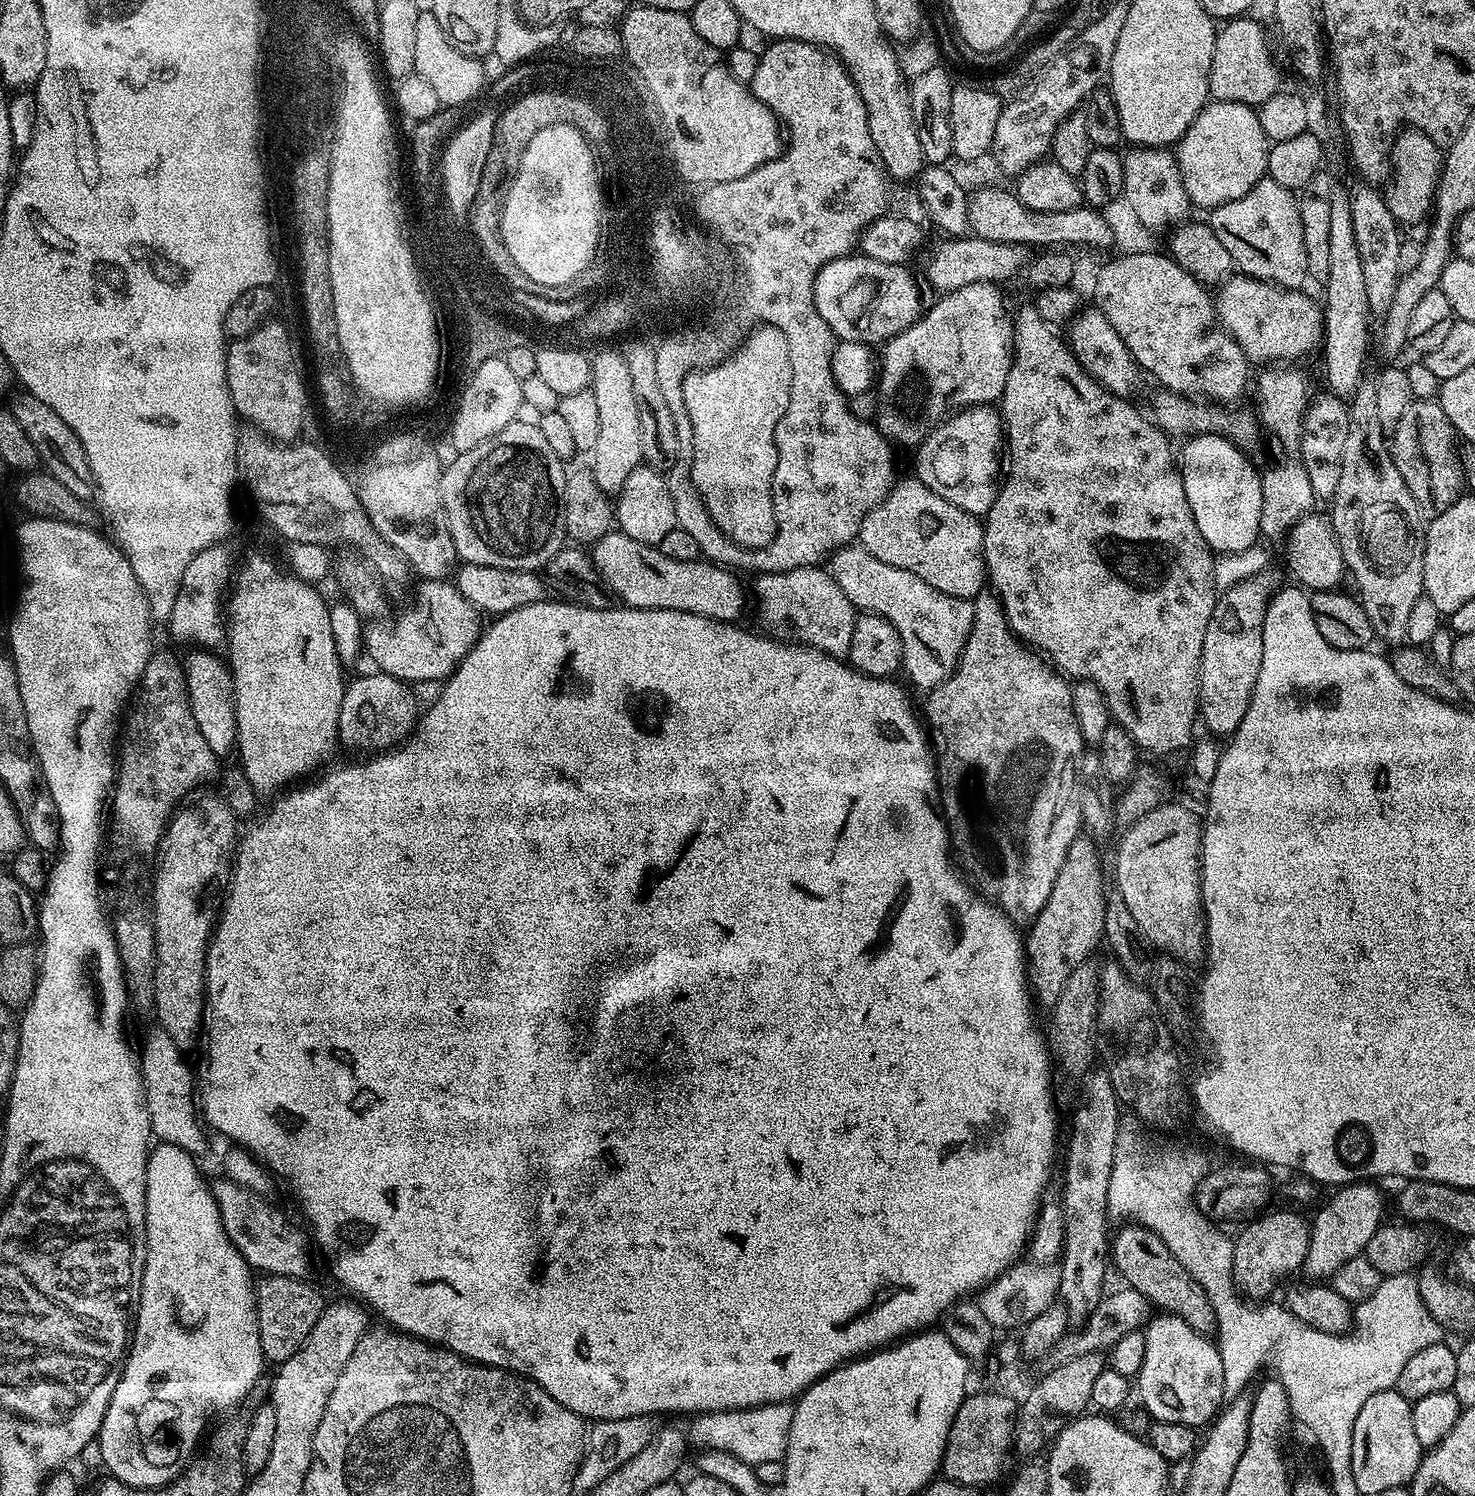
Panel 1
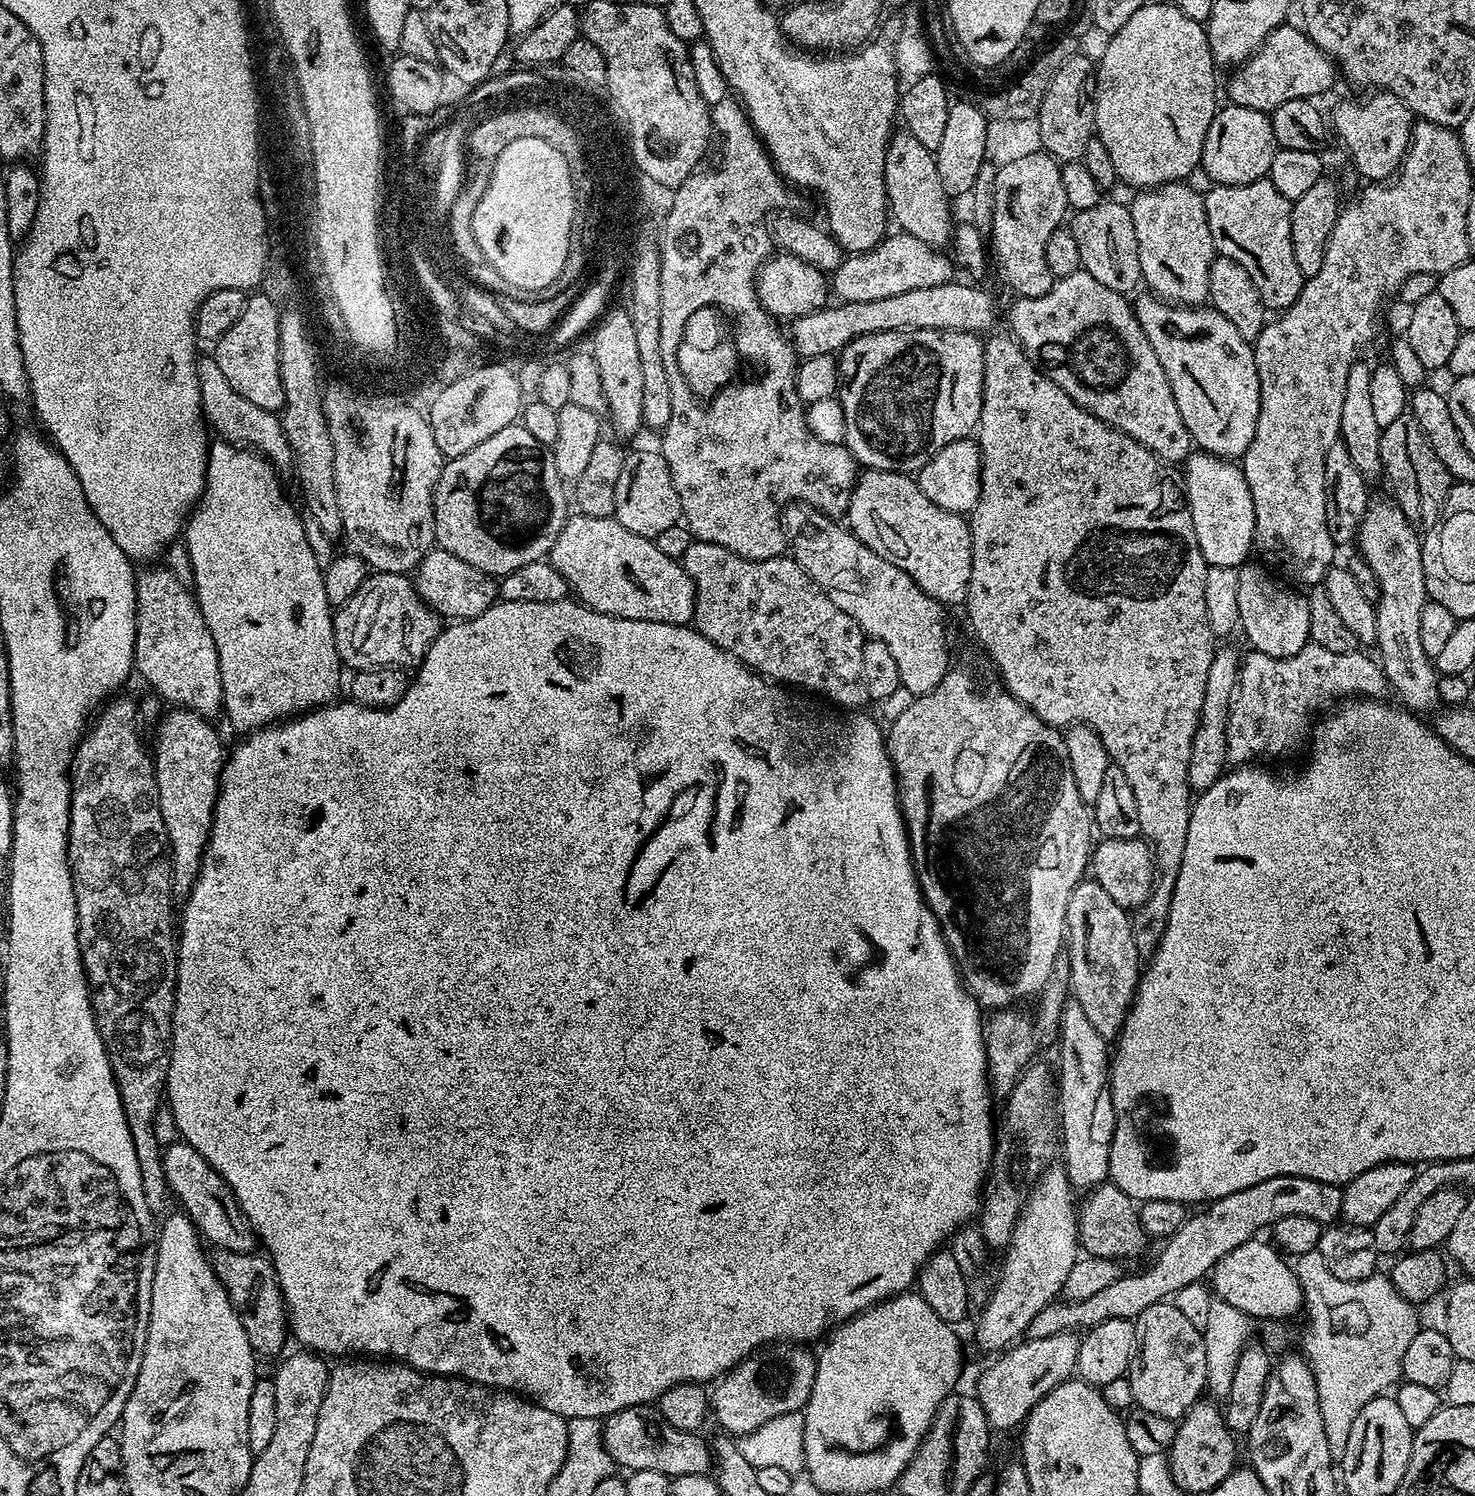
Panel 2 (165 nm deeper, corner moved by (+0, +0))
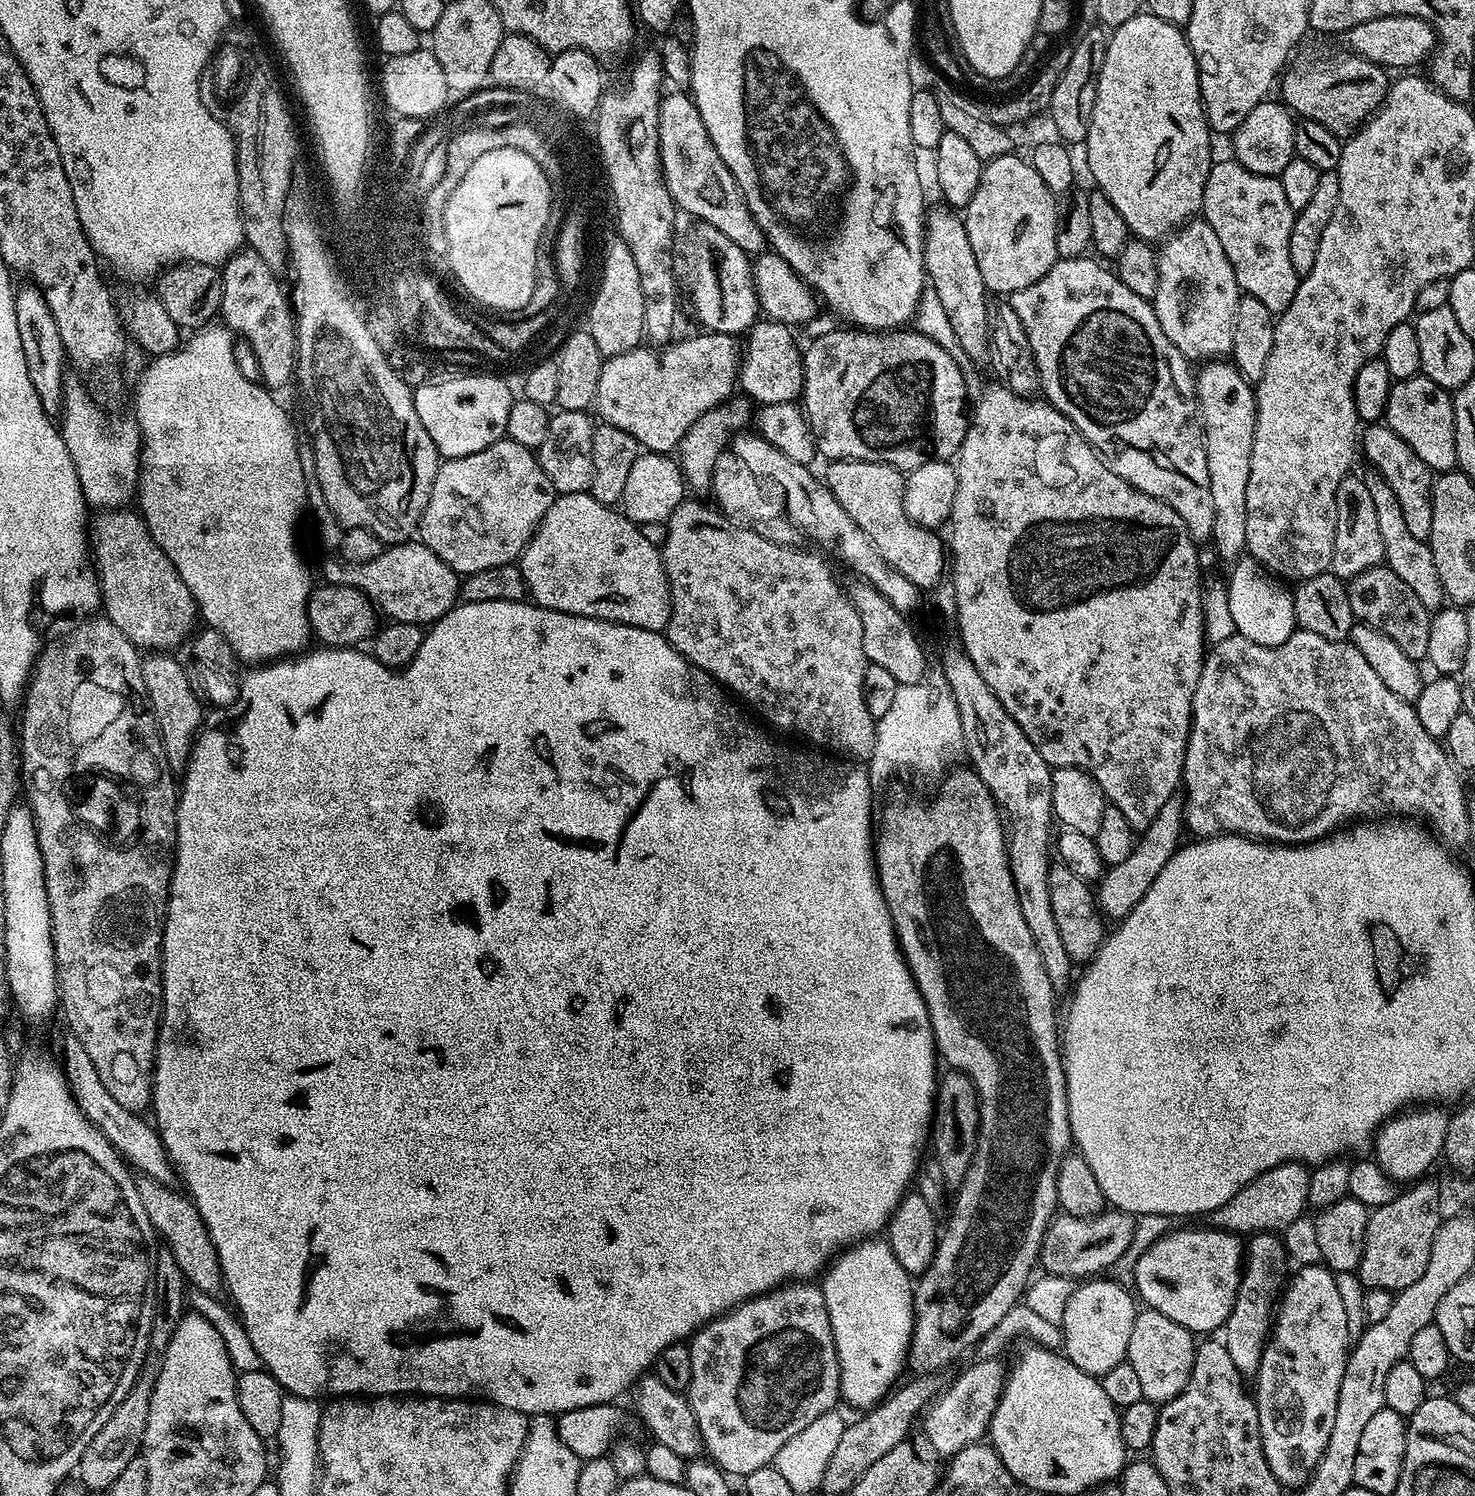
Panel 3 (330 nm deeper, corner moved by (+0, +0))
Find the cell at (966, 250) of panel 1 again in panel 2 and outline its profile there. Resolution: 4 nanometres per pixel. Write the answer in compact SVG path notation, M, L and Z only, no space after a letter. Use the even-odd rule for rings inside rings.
M899 230L885 235L869 252L849 255L830 276L830 288L837 301L878 302L878 298L890 298L894 294L906 294L906 290L922 290L926 286L942 286L953 279L954 264L943 251L934 249L910 234Z

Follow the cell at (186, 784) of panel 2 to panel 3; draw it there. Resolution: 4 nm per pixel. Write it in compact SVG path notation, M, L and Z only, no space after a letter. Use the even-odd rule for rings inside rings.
M152 652L141 659L140 669L142 670L142 682L146 682L148 704L152 708L160 731L168 766L173 770L180 770L192 757L192 745L195 744L197 735L201 731L206 712L205 709L200 709L201 697L188 681L185 665L179 659L176 661L172 656L175 655Z

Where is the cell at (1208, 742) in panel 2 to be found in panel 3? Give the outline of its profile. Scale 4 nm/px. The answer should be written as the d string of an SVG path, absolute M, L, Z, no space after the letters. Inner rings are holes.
M1177 792L1166 800L1166 805L1162 806L1150 826L1144 828L1136 841L1136 848L1126 858L1126 862L1118 862L1111 865L1100 877L1094 888L1094 895L1099 911L1103 913L1109 921L1119 922L1125 916L1131 914L1136 909L1138 902L1150 890L1154 879L1162 872L1162 867L1173 857L1173 854L1180 847L1180 840L1186 825L1184 823L1184 795Z

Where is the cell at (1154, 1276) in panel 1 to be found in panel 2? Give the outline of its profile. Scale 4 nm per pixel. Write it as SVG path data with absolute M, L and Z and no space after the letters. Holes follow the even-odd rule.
M1105 1182L1085 1193L1086 1198L1077 1207L1078 1239L1088 1255L1112 1260L1125 1260L1138 1255L1148 1243L1141 1224L1137 1203L1116 1184Z

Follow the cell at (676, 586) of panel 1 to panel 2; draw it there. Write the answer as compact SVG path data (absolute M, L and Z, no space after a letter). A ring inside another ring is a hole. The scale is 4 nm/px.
M569 515L562 526L550 553L550 562L578 597L579 603L618 620L645 620L687 625L696 614L696 587L686 574L683 563L666 558L658 550L655 540L647 540L626 530L612 516L594 518Z

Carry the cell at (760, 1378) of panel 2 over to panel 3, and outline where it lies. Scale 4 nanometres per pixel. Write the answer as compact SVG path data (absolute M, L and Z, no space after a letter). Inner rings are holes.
M789 1282L763 1296L756 1296L753 1300L745 1300L737 1308L731 1308L724 1315L709 1320L704 1327L699 1328L691 1337L690 1350L690 1386L686 1389L688 1405L694 1410L694 1418L698 1422L700 1437L704 1443L703 1451L710 1457L712 1463L732 1478L743 1478L754 1470L769 1467L775 1461L778 1450L794 1438L794 1434L806 1430L814 1418L833 1411L837 1407L840 1395L840 1366L838 1364L838 1350L834 1346L834 1330L830 1330L830 1314L826 1310L826 1298L819 1287L812 1282Z

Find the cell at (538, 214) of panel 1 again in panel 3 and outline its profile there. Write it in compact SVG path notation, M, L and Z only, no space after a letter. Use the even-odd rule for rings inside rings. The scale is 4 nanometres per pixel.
M490 150L487 154L482 154L482 158L478 158L474 162L474 166L470 166L470 170L466 170L466 178L462 178L462 182L458 182L458 186L454 189L454 194L450 194L450 202L446 202L446 210L442 214L444 220L444 240L448 243L448 264L452 267L452 272L456 275L456 280L477 300L480 304L485 304L488 308L497 308L500 312L517 312L519 313L530 299L533 293L535 282L535 250L538 249L536 237L541 237L544 213L547 211L548 190L544 183L544 177L537 172L536 165L528 160L522 150Z

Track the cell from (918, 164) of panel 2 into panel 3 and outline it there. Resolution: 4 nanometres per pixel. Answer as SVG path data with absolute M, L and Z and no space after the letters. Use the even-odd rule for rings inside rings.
M929 207L924 217L924 275L927 283L938 290L939 301L969 361L983 361L988 355L987 306L990 296L982 282L982 270L978 270L978 262L974 262L974 250L970 250L970 238L963 219L953 209L939 207Z

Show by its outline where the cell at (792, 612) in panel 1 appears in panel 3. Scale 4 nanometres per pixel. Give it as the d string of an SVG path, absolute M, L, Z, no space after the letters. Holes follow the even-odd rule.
M696 498L685 499L684 503L679 504L672 517L666 521L668 533L666 542L662 546L664 569L672 599L670 622L666 635L668 641L674 646L674 650L678 650L678 654L682 654L685 660L689 660L691 664L698 666L706 674L713 676L717 684L723 686L729 693L735 694L745 705L748 703L750 707L757 708L774 727L781 728L784 732L793 732L794 735L801 736L802 739L809 740L812 744L817 744L820 747L817 749L839 754L853 762L871 761L876 741L877 721L870 714L870 710L866 710L864 679L869 663L862 650L862 618L858 618L858 610L852 604L851 595L845 589L844 592L840 589L839 582L832 577L831 566L823 560L825 557L819 551L816 551L817 553L807 552L804 546L770 542L754 534L754 530L743 528L741 524L729 520L715 507L707 508L706 505L699 504L698 501L692 499Z

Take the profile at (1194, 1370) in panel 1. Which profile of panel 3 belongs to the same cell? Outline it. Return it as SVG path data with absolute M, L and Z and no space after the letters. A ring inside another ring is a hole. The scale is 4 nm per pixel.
M1152 1308L1137 1311L1134 1330L1130 1330L1127 1363L1137 1371L1144 1399L1159 1406L1182 1394L1186 1382L1190 1382L1190 1370L1194 1370L1197 1343L1197 1337L1188 1332L1186 1326L1170 1322L1166 1314L1158 1314Z

